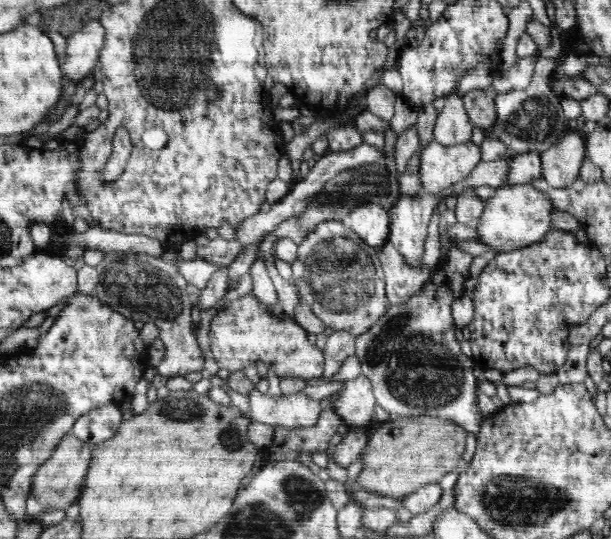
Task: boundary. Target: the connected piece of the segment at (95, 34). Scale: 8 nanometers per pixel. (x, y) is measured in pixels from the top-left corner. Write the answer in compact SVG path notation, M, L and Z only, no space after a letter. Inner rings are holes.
M97 18L90 20L79 32L66 39L66 58L58 60L62 77L68 81L73 79L78 84L92 74L98 64L100 50L105 44L105 30Z

